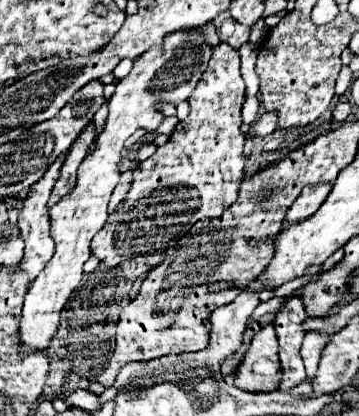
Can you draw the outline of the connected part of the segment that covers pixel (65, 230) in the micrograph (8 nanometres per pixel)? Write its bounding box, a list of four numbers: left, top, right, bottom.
[19,30,211,354]

